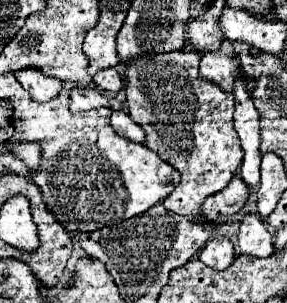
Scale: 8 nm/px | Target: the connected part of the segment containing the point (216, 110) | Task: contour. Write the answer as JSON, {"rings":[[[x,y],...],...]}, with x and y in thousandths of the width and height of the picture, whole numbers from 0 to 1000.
{"rings":[[[686,162],[526,175],[519,195],[449,208],[429,261],[449,380],[477,413],[512,426],[505,479],[631,578],[631,604],[568,663],[568,683],[672,736],[714,743],[728,723],[707,716],[700,677],[721,644],[763,637],[819,584],[847,492],[812,426],[812,307],[784,307],[742,267],[693,254],[700,188],[707,168]]]}

